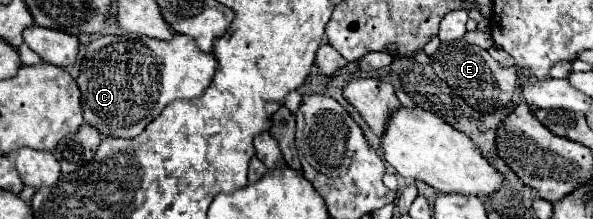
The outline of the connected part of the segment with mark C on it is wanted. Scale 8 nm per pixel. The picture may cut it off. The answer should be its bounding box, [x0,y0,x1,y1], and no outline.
[76,33,214,137]

